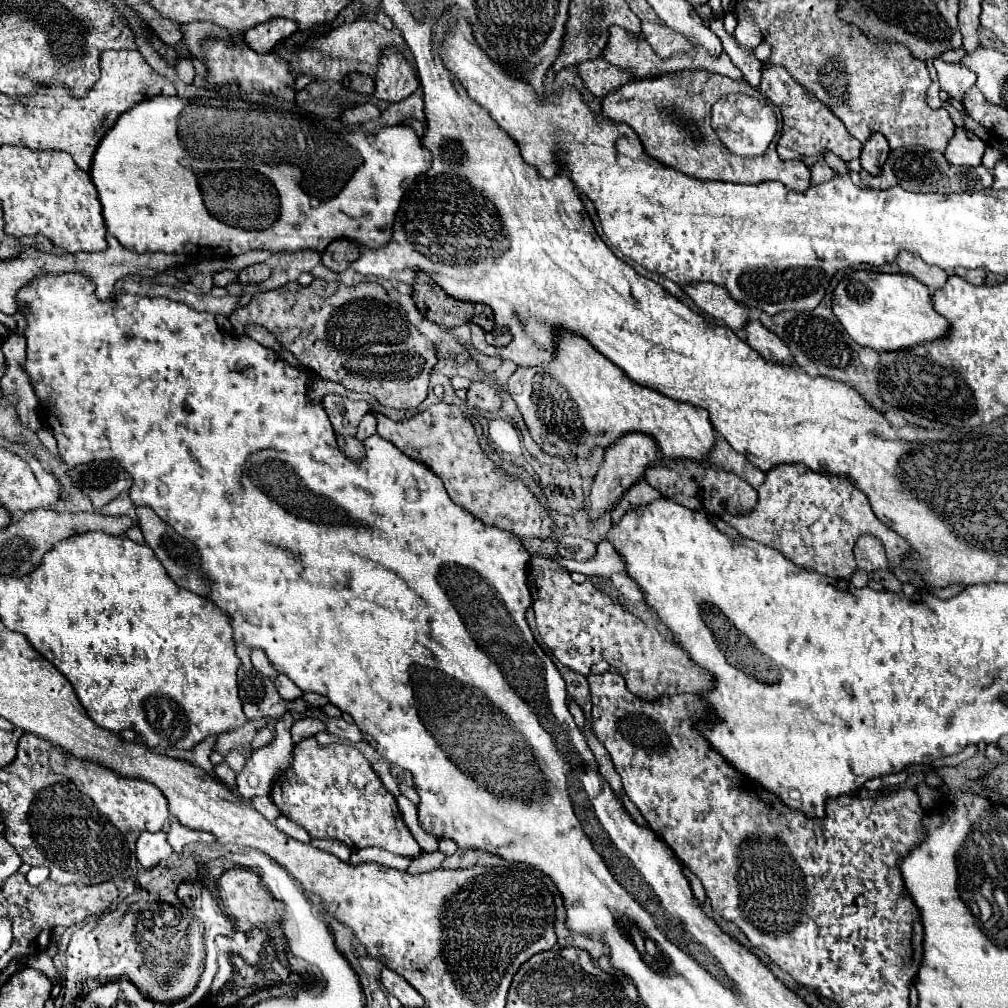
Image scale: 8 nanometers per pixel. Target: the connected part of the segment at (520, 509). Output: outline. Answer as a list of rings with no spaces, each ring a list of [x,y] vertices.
[[[438,403],[408,421],[392,421],[382,413],[374,415],[378,421],[378,435],[394,443],[402,453],[430,467],[442,479],[456,505],[464,507],[484,523],[512,531],[518,537],[552,537],[552,521],[546,509],[522,481],[506,475],[484,455],[472,423],[462,415],[460,407]]]

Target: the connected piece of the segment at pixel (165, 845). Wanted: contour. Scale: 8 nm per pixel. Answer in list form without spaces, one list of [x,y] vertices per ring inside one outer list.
[[[160,829],[158,833],[142,833],[136,841],[136,855],[142,865],[142,869],[150,869],[152,865],[158,865],[166,861],[172,853],[172,847],[166,839],[166,831]]]

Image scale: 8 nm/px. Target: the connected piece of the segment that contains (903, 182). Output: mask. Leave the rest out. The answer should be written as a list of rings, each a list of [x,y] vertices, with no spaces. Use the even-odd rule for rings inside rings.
[[[922,147],[892,149],[878,175],[870,175],[868,171],[860,169],[860,179],[866,187],[874,187],[874,189],[888,189],[888,187],[900,185],[902,189],[914,191],[914,193],[944,193],[944,195],[992,187],[992,173],[984,165],[980,165],[980,167],[956,167],[956,165],[948,163],[942,153],[928,151]]]

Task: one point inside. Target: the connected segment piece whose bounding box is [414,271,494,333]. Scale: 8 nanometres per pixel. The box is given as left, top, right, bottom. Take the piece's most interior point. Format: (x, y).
(432, 302)

